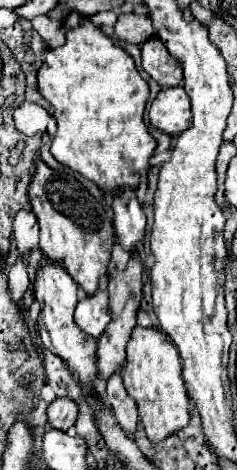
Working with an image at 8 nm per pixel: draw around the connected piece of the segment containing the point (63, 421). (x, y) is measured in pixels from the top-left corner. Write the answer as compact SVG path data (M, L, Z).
M56 398L52 404L48 404L48 422L56 430L68 430L74 426L78 416L78 406L70 398Z

